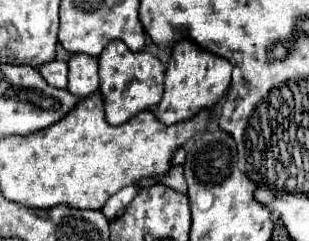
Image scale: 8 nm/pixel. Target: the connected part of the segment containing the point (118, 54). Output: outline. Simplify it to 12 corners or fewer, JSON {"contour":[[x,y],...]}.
{"contour":[[111,41],[99,55],[107,121],[161,101],[165,67]]}

